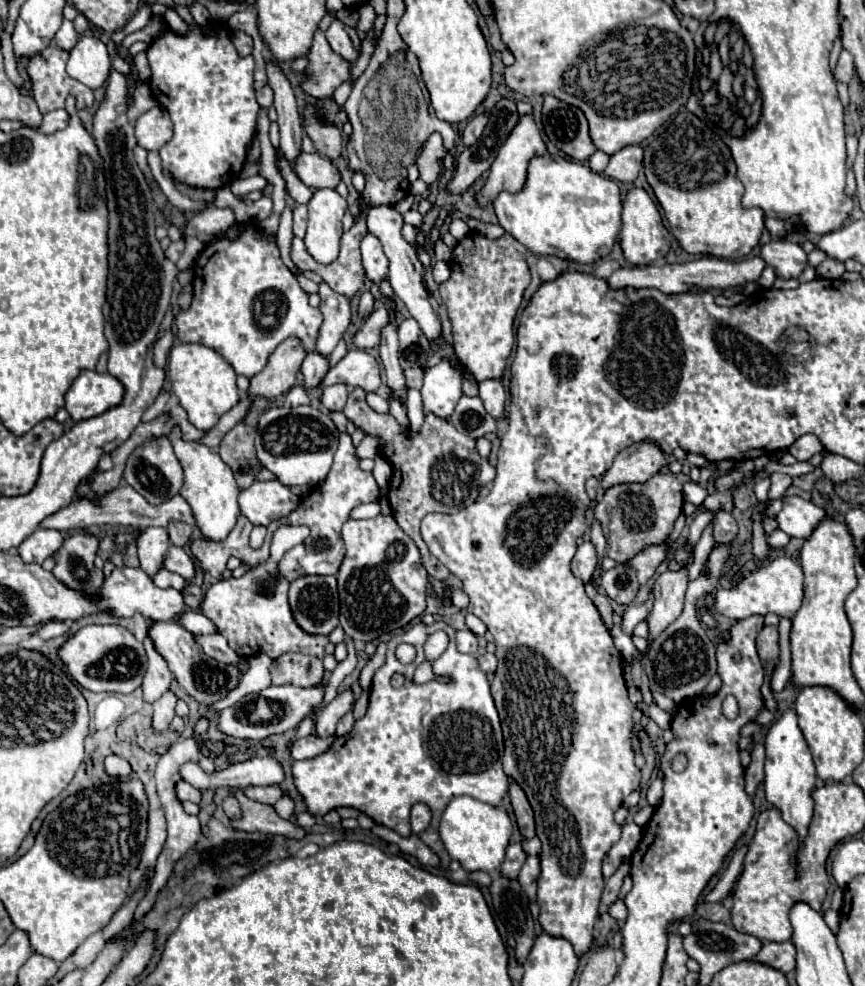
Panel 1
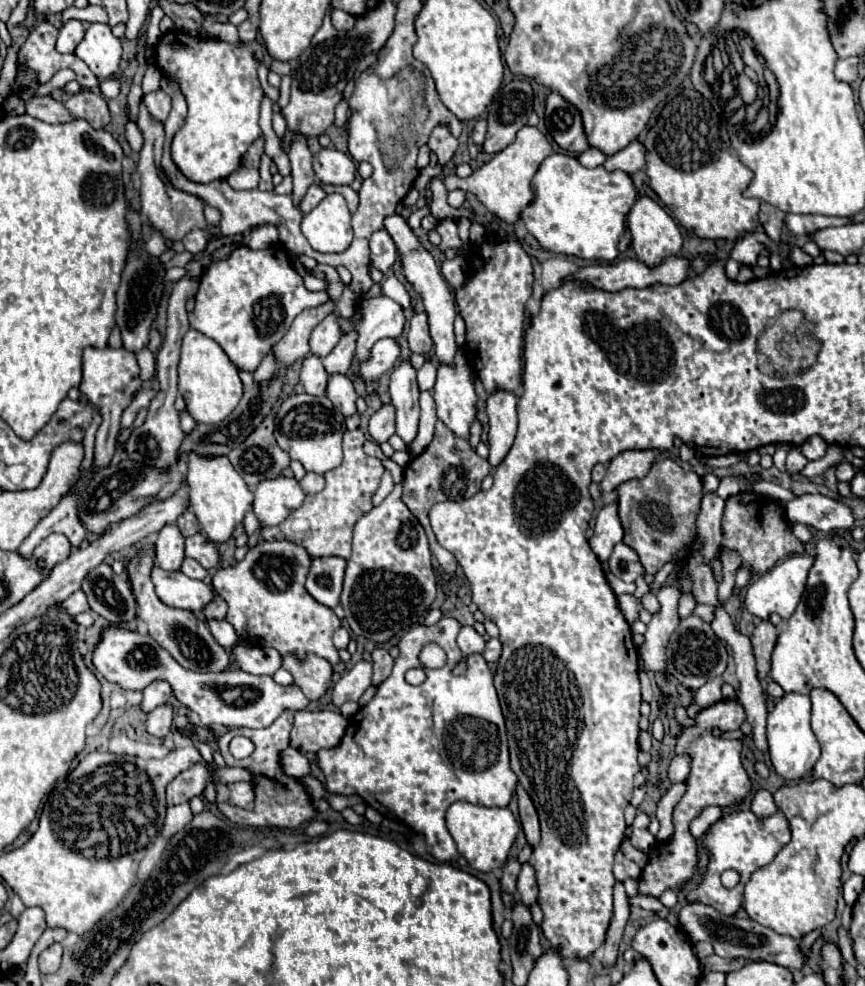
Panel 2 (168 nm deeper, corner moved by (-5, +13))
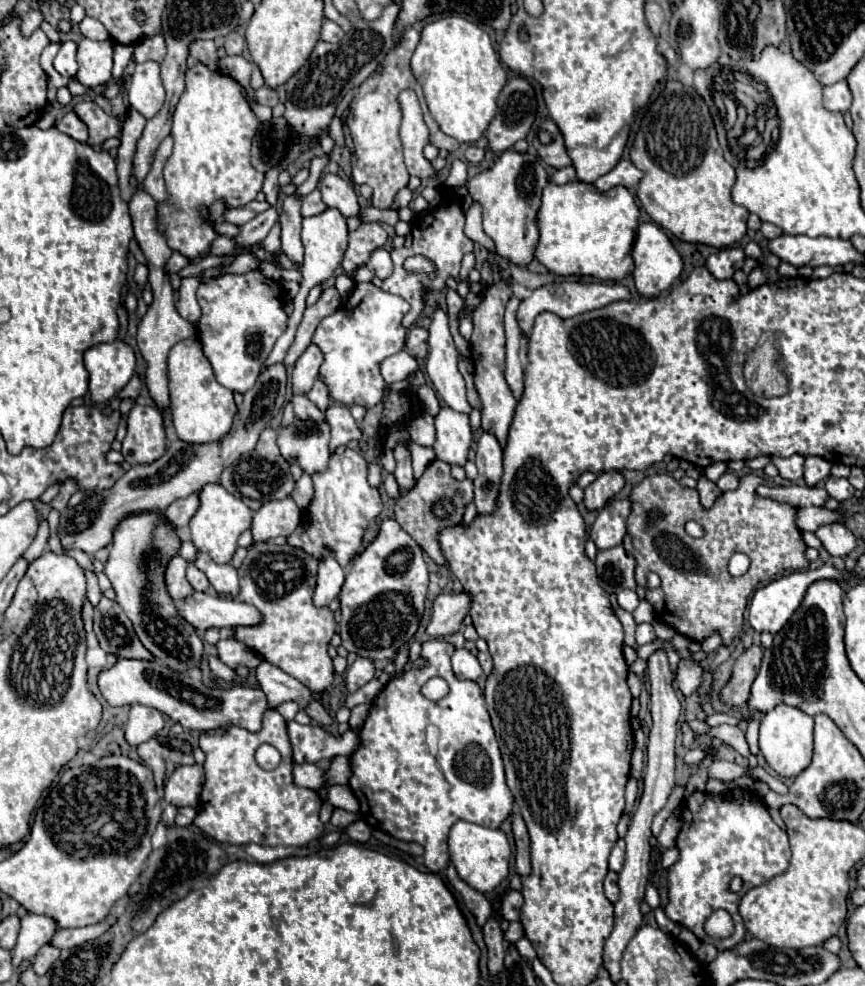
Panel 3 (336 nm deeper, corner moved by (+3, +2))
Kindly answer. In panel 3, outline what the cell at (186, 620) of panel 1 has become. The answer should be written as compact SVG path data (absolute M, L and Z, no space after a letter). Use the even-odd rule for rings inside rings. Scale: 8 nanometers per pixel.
M235 638L219 640L215 644L215 648L217 648L217 654L219 654L219 660L223 664L231 666L231 668L237 668L239 664L243 664L243 666L247 666L247 668L253 670L261 662L261 658L251 648L247 650L247 646L241 644L241 642L237 642Z

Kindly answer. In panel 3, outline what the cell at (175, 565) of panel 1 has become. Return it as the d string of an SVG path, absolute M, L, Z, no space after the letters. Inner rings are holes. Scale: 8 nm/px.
M197 552L197 558L195 558L193 564L209 578L211 586L217 592L225 592L225 594L231 594L231 596L235 596L239 592L237 570L233 566L229 566L229 564L217 564L217 562L213 562L203 552Z

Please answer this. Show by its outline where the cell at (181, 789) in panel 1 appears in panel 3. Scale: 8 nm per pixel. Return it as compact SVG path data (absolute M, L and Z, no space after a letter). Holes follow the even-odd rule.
M199 764L193 766L179 766L167 780L165 780L165 802L177 808L191 806L195 808L201 798L205 776Z

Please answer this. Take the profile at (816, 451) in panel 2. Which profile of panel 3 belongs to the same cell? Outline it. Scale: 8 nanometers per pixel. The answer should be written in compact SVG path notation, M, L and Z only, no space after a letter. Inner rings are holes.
M807 456L805 458L805 482L807 486L815 486L819 482L823 482L825 478L829 478L829 470L831 470L831 462L827 462L825 458L819 456Z

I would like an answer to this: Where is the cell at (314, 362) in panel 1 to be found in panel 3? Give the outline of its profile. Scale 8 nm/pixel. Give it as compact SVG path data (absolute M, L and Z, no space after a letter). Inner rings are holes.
M293 396L293 406L295 406L295 416L301 420L323 420L325 414L307 398L307 396Z

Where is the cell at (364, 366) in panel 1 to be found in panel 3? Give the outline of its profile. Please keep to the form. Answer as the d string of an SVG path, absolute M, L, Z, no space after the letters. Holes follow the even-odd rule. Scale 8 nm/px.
M401 350L381 362L381 374L383 374L385 382L399 382L415 370L417 370L417 360L413 356L409 356L405 350Z

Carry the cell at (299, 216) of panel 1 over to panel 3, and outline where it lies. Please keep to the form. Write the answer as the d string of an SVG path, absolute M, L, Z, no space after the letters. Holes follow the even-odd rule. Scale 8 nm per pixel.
M313 190L311 194L307 194L303 198L303 206L301 206L301 214L303 216L315 216L315 214L321 214L325 210L325 202L321 200L321 192L319 190Z

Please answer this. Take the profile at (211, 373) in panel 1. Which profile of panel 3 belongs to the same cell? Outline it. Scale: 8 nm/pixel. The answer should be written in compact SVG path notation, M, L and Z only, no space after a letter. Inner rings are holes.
M195 336L181 340L171 348L167 360L167 374L171 396L169 408L177 436L191 444L203 444L223 438L229 432L235 416L233 392L217 382L213 368L201 350L201 342Z

